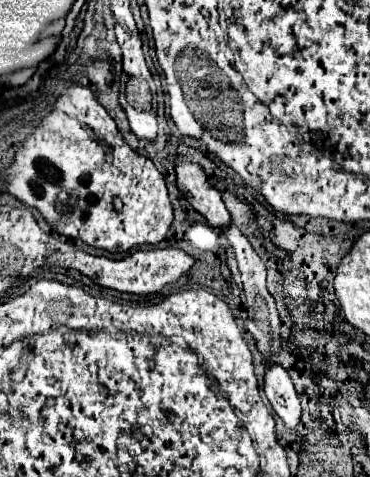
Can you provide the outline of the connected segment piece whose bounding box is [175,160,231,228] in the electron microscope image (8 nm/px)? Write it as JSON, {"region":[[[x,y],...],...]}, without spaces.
{"region":[[[177,160],[175,170],[177,170],[177,186],[189,200],[189,204],[199,214],[203,214],[211,226],[215,228],[229,226],[231,214],[227,212],[221,194],[207,182],[207,176],[201,170],[201,166]]]}

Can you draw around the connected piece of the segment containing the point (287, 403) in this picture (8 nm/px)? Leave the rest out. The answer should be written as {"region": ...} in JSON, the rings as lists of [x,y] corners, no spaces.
{"region":[[[271,366],[265,372],[265,386],[263,386],[275,414],[283,420],[287,430],[297,430],[301,424],[301,404],[299,396],[293,388],[289,374],[279,366]]]}

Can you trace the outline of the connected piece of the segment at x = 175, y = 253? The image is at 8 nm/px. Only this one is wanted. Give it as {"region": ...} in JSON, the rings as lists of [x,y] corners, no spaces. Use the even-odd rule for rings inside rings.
{"region":[[[153,248],[153,250],[137,250],[127,258],[121,260],[113,260],[107,256],[93,256],[87,254],[83,250],[73,250],[61,256],[63,266],[67,268],[77,268],[81,274],[93,278],[99,286],[105,288],[113,288],[113,290],[121,290],[121,292],[131,292],[131,294],[151,294],[161,290],[165,284],[175,282],[177,278],[181,278],[181,274],[185,274],[191,266],[193,266],[193,258],[177,248]]]}

